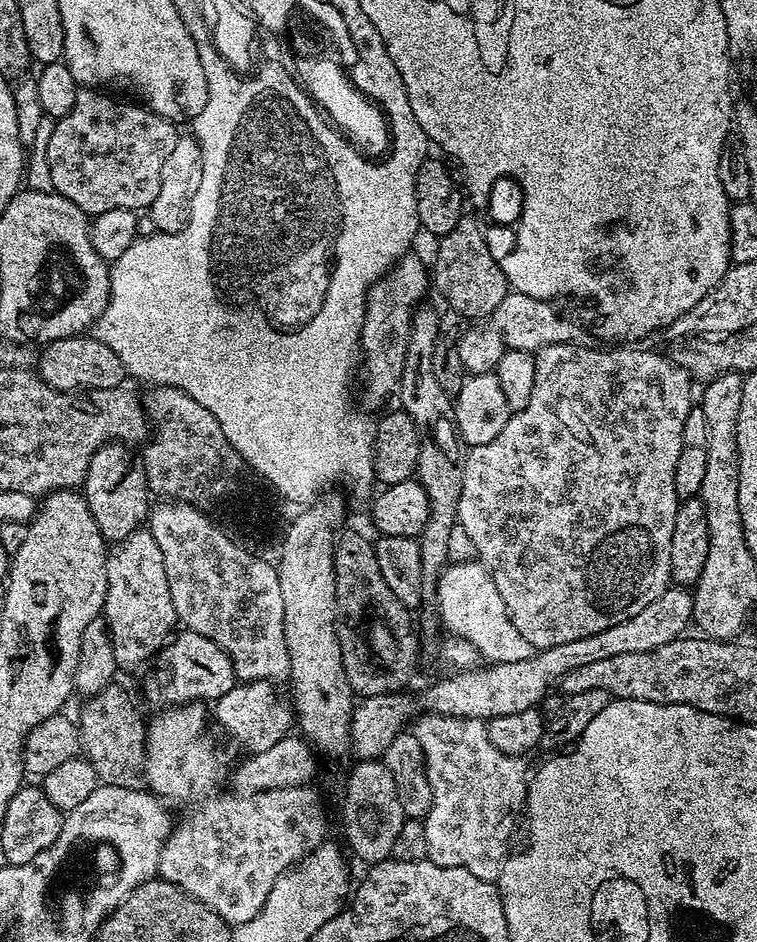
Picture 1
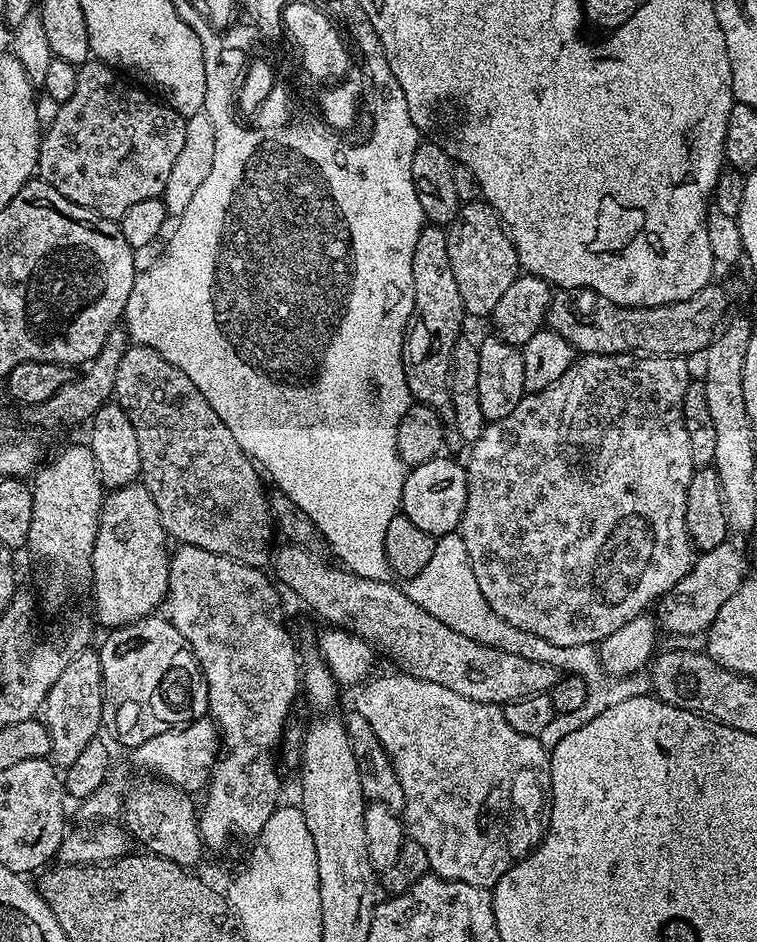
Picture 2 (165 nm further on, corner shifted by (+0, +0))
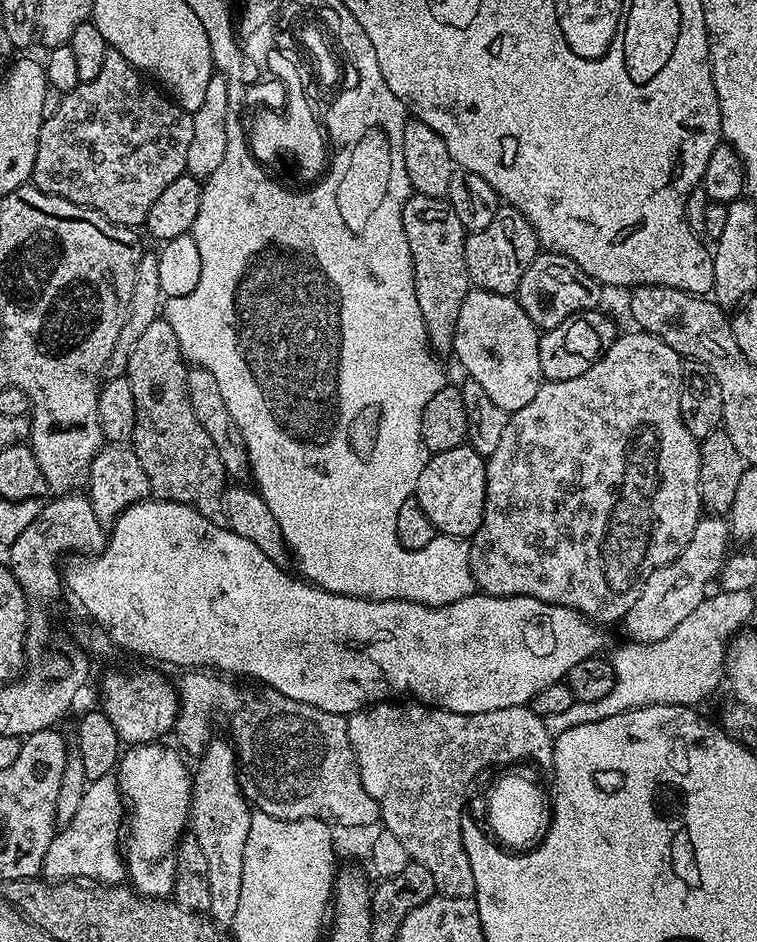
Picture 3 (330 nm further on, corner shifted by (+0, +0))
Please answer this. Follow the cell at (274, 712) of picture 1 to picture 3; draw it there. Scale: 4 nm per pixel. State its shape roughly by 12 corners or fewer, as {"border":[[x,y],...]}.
{"border":[[115,775],[89,783],[46,846],[49,881],[125,879],[126,804]]}

